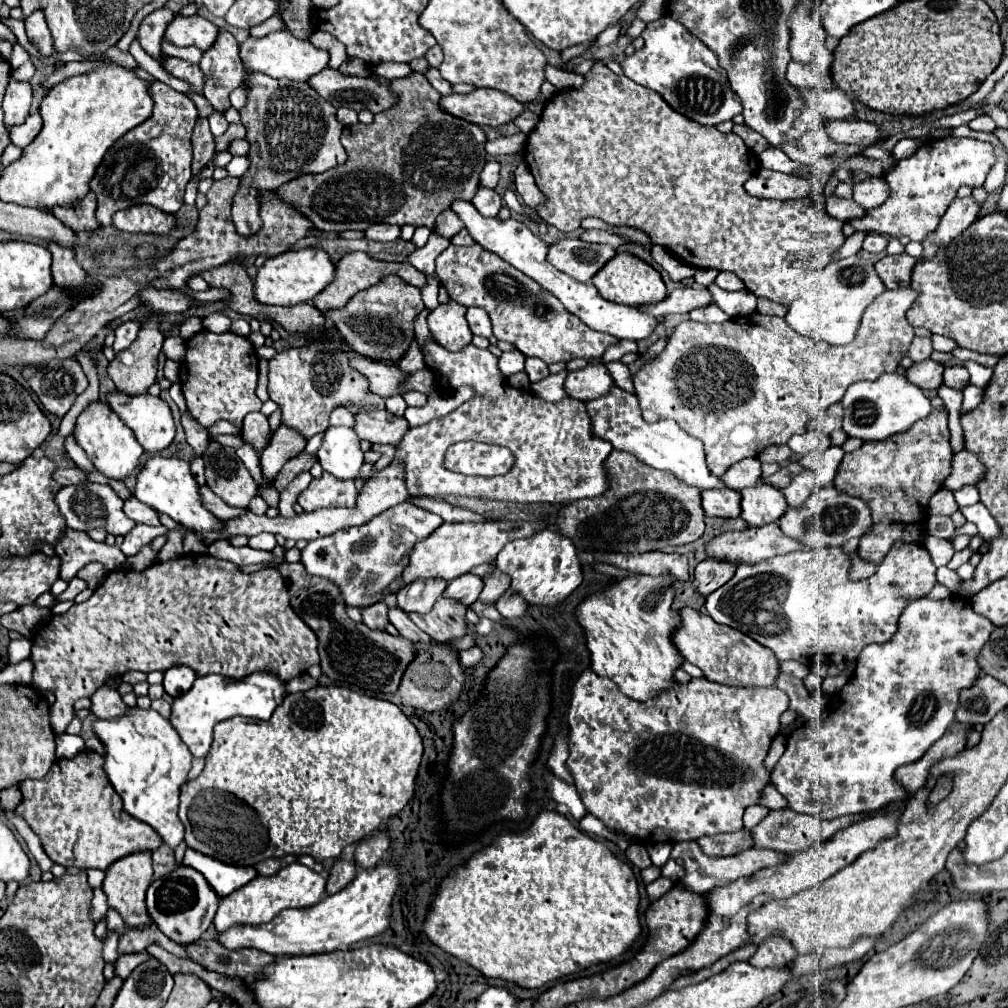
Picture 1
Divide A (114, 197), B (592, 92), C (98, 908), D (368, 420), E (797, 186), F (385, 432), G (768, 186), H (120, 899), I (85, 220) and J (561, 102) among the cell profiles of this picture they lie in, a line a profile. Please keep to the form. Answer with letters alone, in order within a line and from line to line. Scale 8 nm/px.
A
B J
C
D F
E G
H
I

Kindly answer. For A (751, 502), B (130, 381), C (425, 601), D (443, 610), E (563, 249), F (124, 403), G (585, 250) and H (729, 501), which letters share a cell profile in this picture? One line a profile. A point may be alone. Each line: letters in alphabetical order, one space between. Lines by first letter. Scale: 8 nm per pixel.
A
B
C
D
E G
F
H

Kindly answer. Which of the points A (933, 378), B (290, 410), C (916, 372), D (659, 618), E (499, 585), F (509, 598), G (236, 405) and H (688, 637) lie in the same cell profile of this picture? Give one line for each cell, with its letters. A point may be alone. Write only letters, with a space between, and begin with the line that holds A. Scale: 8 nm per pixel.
A C
B
D
E
F
G
H

